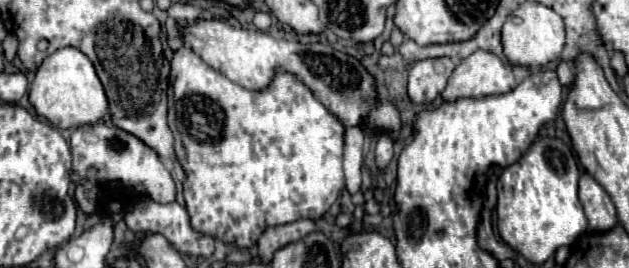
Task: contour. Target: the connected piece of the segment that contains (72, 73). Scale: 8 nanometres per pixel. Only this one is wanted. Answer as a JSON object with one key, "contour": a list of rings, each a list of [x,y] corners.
{"contour":[[[61,48],[47,56],[37,68],[29,90],[29,102],[37,116],[45,118],[55,128],[79,128],[85,124],[95,124],[107,114],[107,96],[95,74],[89,58],[77,48]]]}

